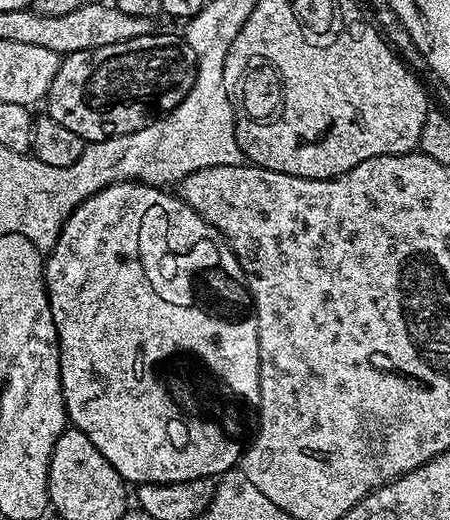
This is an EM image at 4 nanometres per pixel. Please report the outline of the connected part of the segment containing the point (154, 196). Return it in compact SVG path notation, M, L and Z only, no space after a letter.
M118 181L114 185L104 187L100 191L96 191L96 195L92 195L88 199L84 199L72 211L72 215L64 223L64 227L58 232L58 238L54 244L54 248L49 250L48 256L44 261L46 270L46 294L50 300L50 310L52 311L52 319L54 327L58 332L58 344L60 352L60 379L62 380L62 394L64 395L64 403L66 404L66 415L69 424L73 428L84 431L84 435L88 435L88 439L92 439L92 447L96 447L96 451L100 451L100 455L104 455L104 459L108 459L108 463L112 463L112 467L116 469L118 474L122 476L123 481L133 483L135 486L140 485L167 485L170 481L191 481L192 479L200 479L201 477L217 478L219 475L229 473L242 460L244 452L244 440L237 433L237 429L241 427L242 421L236 414L241 411L242 405L238 400L243 397L250 403L257 402L258 388L260 387L260 347L258 346L258 317L254 314L254 300L250 297L250 290L246 288L246 276L240 267L240 263L236 259L236 255L230 249L230 243L223 237L222 232L216 227L212 227L204 220L198 212L192 207L188 207L188 203L183 201L181 196L174 197L165 188L157 185L148 185L140 181Z

